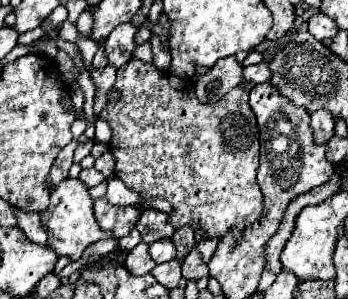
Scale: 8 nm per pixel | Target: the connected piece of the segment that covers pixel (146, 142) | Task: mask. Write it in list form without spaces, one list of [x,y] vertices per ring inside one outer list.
[[[131,59],[125,67],[117,69],[113,87],[121,93],[121,99],[117,103],[107,103],[99,117],[107,121],[113,131],[109,149],[115,157],[115,177],[143,199],[159,197],[169,201],[173,211],[167,219],[173,227],[187,225],[197,231],[195,223],[201,223],[205,239],[215,237],[221,241],[229,231],[239,239],[243,227],[253,223],[263,211],[263,195],[255,181],[259,167],[259,131],[247,93],[235,87],[217,105],[203,105],[195,97],[191,79],[161,73],[155,65],[139,59]]]

